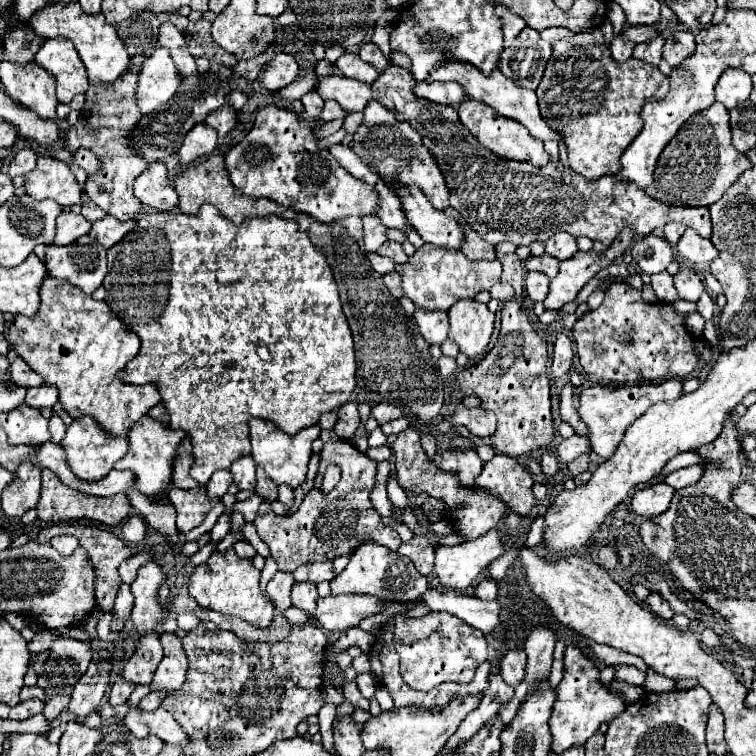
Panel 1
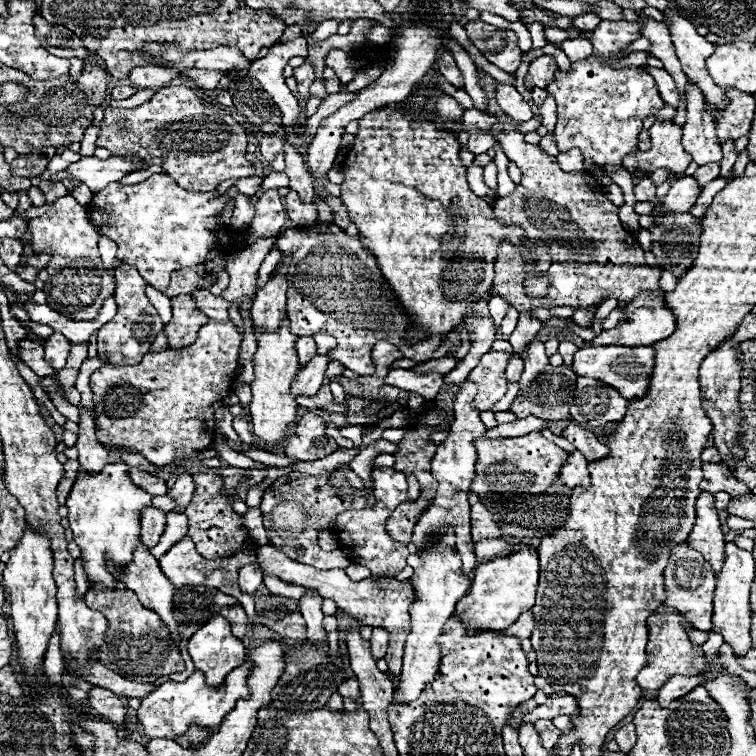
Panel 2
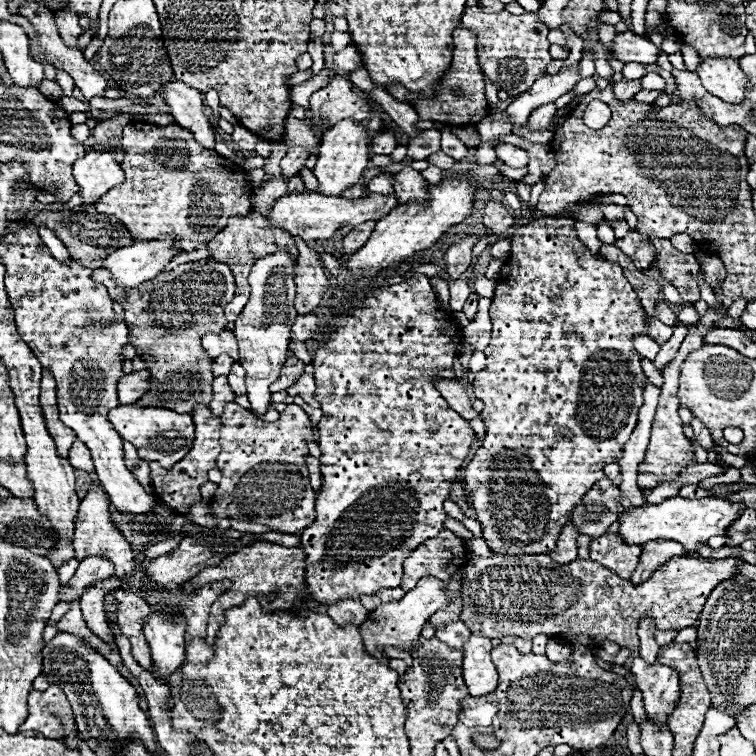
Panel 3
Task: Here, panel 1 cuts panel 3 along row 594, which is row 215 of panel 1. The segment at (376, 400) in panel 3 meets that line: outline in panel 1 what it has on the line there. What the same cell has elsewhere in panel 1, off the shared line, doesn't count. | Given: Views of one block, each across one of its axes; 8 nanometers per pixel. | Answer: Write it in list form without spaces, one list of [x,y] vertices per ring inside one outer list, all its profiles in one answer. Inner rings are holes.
[[[266,104],[258,110],[254,128],[224,154],[232,184],[250,198],[268,198],[280,206],[310,214],[320,222],[376,214],[378,194],[364,180],[348,174],[334,156],[318,146],[312,124],[296,112]]]

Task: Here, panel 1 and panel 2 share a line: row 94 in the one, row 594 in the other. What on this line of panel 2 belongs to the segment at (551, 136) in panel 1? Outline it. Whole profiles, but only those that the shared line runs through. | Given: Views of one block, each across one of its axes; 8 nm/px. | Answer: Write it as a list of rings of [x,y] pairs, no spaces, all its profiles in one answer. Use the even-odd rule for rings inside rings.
[[[520,548],[508,556],[484,562],[474,570],[470,592],[456,604],[460,610],[460,622],[470,634],[476,630],[504,630],[514,620],[532,608],[538,586],[538,552],[536,548]]]

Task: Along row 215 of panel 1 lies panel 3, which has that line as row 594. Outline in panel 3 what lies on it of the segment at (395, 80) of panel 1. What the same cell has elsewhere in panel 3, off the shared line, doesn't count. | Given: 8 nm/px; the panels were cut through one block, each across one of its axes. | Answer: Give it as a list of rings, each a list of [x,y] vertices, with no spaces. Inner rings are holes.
[[[472,556],[464,566],[464,576],[460,582],[462,596],[462,612],[460,620],[468,624],[472,634],[480,634],[486,638],[502,638],[502,636],[520,636],[524,640],[532,640],[538,634],[546,634],[552,638],[560,638],[572,642],[576,636],[588,636],[594,642],[616,642],[620,648],[638,650],[636,628],[644,616],[654,618],[658,630],[682,630],[686,626],[694,626],[706,598],[712,588],[722,580],[734,574],[736,562],[740,558],[726,560],[702,560],[702,558],[670,558],[666,564],[658,566],[654,574],[642,582],[632,584],[628,580],[618,580],[614,572],[602,568],[592,560],[574,560],[570,564],[558,564],[550,556]]]

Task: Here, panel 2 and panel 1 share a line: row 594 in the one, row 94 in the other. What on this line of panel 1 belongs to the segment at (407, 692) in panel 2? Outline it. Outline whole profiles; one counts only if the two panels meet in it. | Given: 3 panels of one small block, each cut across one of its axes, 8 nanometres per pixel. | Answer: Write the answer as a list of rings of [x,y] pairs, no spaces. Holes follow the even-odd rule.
[[[418,82],[414,86],[414,94],[420,96],[420,98],[426,98],[430,102],[436,102],[436,104],[450,104],[450,106],[456,106],[460,102],[464,102],[464,90],[460,84],[456,82]]]

